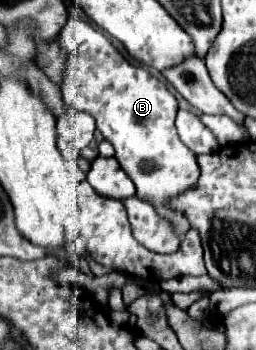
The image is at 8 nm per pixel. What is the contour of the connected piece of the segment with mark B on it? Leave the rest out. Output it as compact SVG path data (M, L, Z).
M80 18L68 20L68 24L58 34L58 42L68 52L64 82L60 86L66 104L72 106L72 108L88 112L96 120L96 128L114 146L120 166L128 172L128 176L136 184L136 196L140 200L146 200L156 210L156 214L160 218L170 222L174 226L174 232L178 232L178 236L184 236L190 230L190 222L186 220L184 212L170 208L168 202L198 184L200 168L198 168L198 162L196 162L196 154L186 144L182 144L182 140L178 138L178 132L176 132L176 126L174 126L178 102L176 102L174 94L166 88L164 82L154 78L152 74L148 74L144 68L132 66L110 44L108 38L104 38L98 30L94 30L90 24L86 24Z

